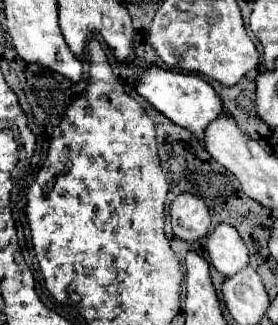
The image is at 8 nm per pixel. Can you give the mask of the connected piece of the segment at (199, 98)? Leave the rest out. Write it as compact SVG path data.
M150 64L138 78L136 78L136 92L146 98L158 112L162 112L168 120L172 120L178 126L184 126L190 130L196 138L202 140L206 126L220 116L222 112L222 100L214 92L214 88L204 82L196 74L180 74L174 70L164 70L156 64Z

